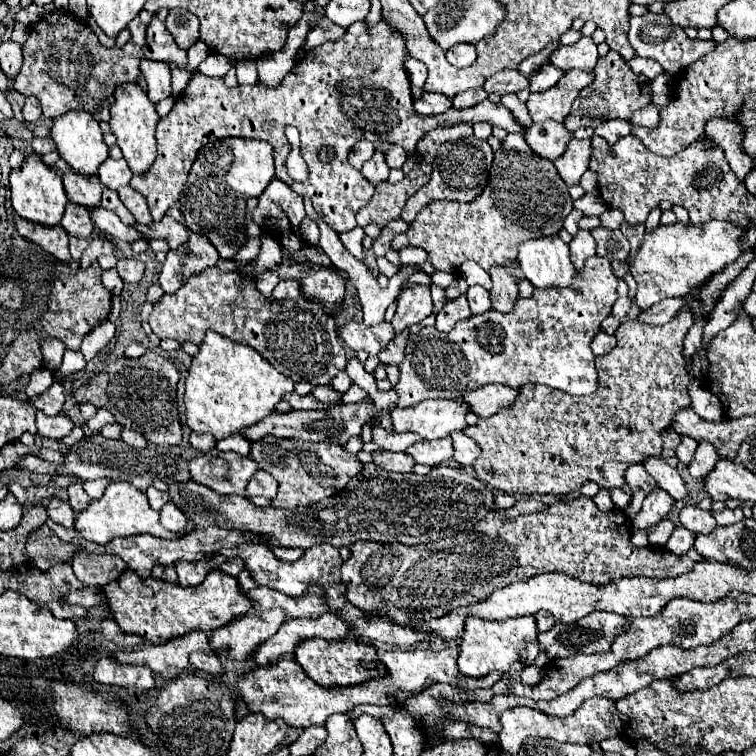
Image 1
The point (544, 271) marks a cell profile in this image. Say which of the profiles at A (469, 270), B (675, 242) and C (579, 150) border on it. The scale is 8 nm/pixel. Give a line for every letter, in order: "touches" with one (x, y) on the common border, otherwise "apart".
A: apart
B: apart
C: apart

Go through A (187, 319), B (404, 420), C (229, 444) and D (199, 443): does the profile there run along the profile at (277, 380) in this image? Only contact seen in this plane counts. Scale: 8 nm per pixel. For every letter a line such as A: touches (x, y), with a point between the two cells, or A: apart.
A: touches (250, 347)
B: apart
C: touches (228, 435)
D: touches (205, 432)

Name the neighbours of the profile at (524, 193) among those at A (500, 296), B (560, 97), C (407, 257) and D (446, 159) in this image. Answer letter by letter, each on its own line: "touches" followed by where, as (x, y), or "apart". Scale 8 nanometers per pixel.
A: touches (503, 265)
B: apart
C: touches (416, 247)
D: touches (456, 200)

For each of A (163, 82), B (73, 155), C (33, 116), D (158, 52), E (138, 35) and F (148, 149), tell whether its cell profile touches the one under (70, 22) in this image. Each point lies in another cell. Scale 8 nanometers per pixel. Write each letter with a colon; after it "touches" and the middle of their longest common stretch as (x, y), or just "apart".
A: touches (139, 66)
B: touches (77, 110)
C: touches (39, 102)
D: touches (142, 51)
E: touches (135, 43)
F: touches (113, 97)

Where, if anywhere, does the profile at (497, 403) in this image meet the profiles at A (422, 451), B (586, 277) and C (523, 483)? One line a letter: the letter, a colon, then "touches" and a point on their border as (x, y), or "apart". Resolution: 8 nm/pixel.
A: apart
B: touches (488, 384)
C: touches (502, 408)

